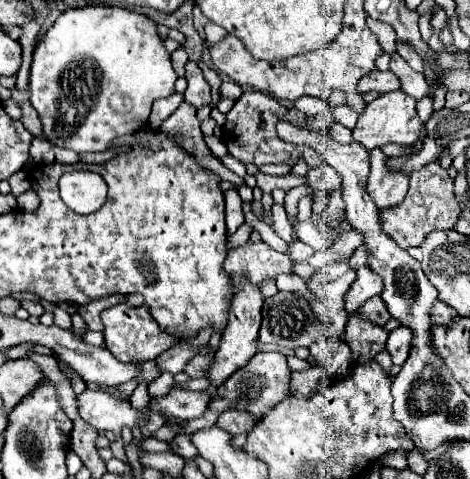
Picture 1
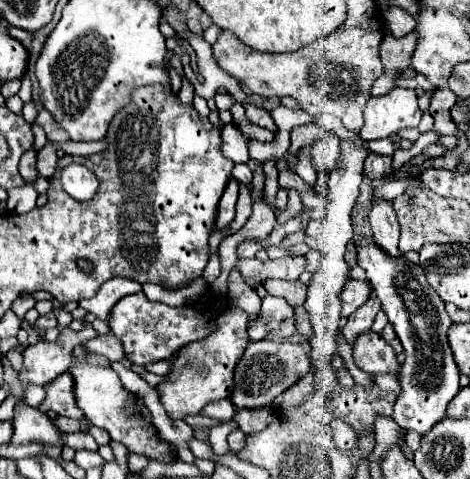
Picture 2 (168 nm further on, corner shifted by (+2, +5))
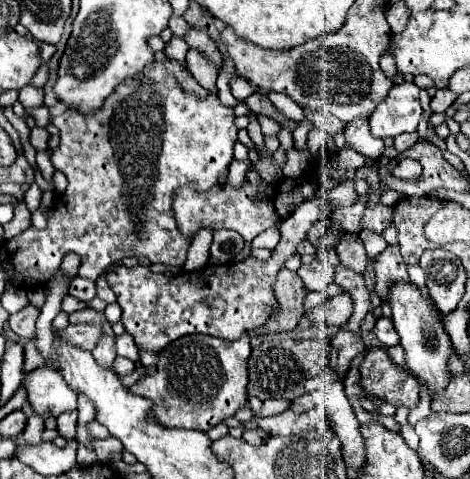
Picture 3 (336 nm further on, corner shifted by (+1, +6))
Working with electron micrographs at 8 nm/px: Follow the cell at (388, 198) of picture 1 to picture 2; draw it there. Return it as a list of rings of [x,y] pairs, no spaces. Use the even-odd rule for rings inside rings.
[[[376,199],[372,203],[368,219],[372,225],[372,237],[376,239],[376,243],[380,243],[380,247],[384,247],[384,251],[388,251],[392,255],[400,255],[400,249],[398,249],[400,231],[398,231],[398,221],[394,215],[392,201]]]

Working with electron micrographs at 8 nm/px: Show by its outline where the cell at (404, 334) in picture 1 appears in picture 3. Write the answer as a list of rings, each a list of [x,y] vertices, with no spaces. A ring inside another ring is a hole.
[[[381,316],[381,318],[377,320],[373,332],[375,332],[377,340],[379,340],[383,346],[395,346],[395,344],[399,344],[399,334],[397,334],[391,318]]]

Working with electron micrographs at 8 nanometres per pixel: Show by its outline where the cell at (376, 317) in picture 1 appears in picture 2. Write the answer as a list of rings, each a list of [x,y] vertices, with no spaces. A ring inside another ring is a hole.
[[[370,295],[370,299],[348,317],[348,323],[346,327],[342,327],[342,333],[350,345],[352,345],[352,339],[356,339],[360,331],[368,331],[372,327],[378,311],[380,311],[380,301],[376,299],[376,295]]]

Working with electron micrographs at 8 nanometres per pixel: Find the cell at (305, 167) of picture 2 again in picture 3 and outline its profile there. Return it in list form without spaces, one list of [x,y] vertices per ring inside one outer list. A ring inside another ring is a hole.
[[[307,120],[297,122],[297,126],[293,130],[293,138],[295,138],[295,146],[297,148],[305,148],[307,146],[307,134],[309,134],[311,128],[313,128],[313,124],[307,122]]]

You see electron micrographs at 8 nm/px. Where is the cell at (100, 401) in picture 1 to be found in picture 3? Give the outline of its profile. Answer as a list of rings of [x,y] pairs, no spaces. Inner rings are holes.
[[[35,368],[25,374],[23,388],[27,390],[27,402],[35,414],[59,416],[77,408],[77,394],[65,384],[61,372],[55,368]]]

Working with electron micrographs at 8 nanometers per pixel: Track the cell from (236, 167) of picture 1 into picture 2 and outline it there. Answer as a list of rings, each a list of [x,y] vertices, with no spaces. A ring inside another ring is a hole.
[[[228,123],[222,127],[222,155],[232,159],[235,164],[246,163],[250,159],[248,145],[234,123]]]

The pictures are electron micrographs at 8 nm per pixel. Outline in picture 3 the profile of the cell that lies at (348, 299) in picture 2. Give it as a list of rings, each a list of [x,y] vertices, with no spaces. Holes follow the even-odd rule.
[[[347,292],[339,294],[339,296],[333,296],[333,298],[327,298],[325,304],[317,306],[313,312],[307,314],[307,320],[313,324],[313,326],[319,326],[319,328],[327,328],[327,326],[341,326],[341,324],[347,324],[347,320],[351,318],[353,314],[353,304],[351,304],[351,298]]]

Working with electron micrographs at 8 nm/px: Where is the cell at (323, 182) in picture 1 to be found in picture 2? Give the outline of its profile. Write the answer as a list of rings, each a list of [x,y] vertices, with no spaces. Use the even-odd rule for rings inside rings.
[[[328,133],[326,137],[318,139],[312,147],[312,163],[318,171],[324,173],[332,173],[334,169],[338,169],[342,161],[340,155],[340,139],[334,133]]]

